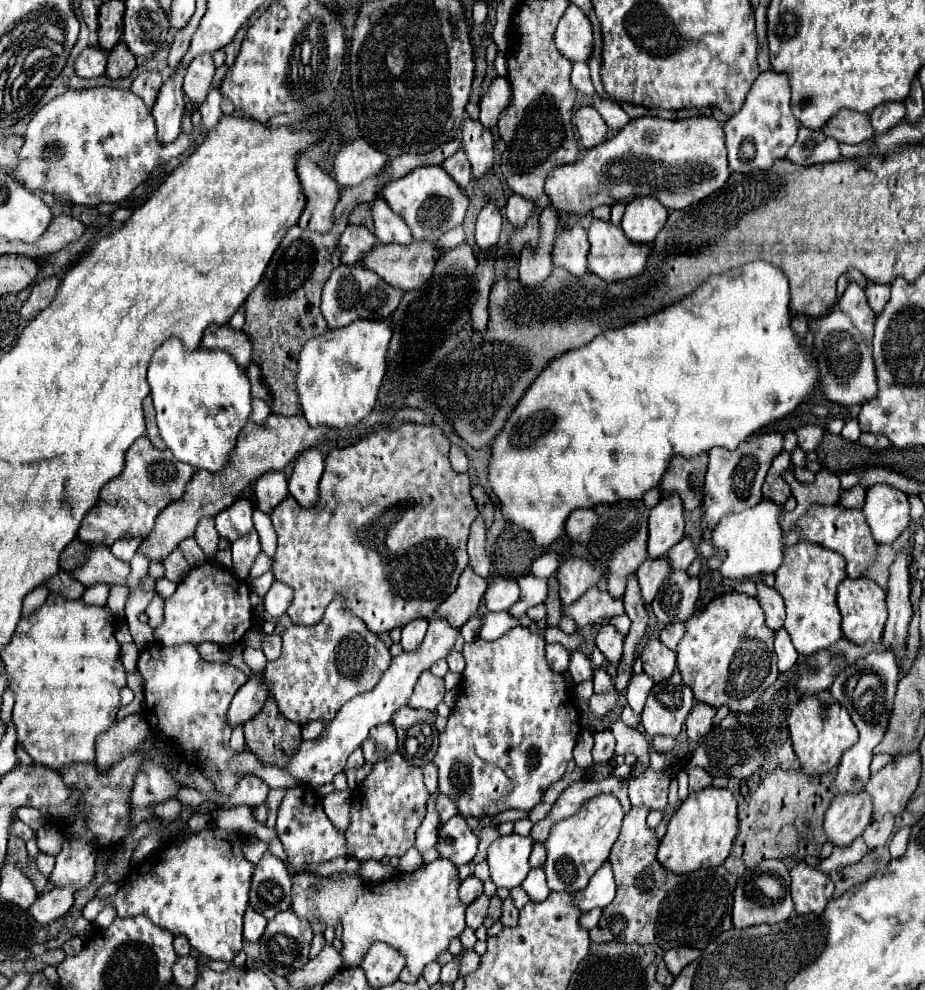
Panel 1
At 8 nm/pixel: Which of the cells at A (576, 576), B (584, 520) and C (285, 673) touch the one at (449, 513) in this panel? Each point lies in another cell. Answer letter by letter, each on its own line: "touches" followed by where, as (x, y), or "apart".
A: apart
B: apart
C: touches (349, 609)

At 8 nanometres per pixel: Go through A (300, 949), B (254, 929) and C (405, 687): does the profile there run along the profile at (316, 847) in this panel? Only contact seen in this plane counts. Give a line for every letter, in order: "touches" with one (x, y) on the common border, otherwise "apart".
A: apart
B: apart
C: touches (307, 786)

